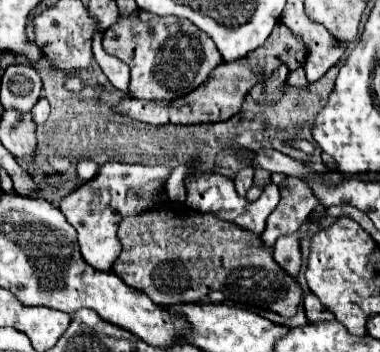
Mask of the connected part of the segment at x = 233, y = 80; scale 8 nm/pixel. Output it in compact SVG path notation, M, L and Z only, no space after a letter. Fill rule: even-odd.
M278 23L264 45L250 51L248 57L218 65L214 69L214 73L210 73L208 81L202 83L198 89L194 89L194 93L182 95L172 101L142 101L142 99L126 97L124 101L120 101L120 105L114 111L120 115L126 115L130 119L136 119L142 123L152 123L152 125L164 125L164 123L196 125L196 123L228 121L232 115L236 115L240 111L246 93L256 83L268 81L276 67L286 65L288 71L294 71L294 69L302 67L304 61L306 61L306 45L300 41L300 37L294 37L294 33L290 29L286 29L284 23Z

